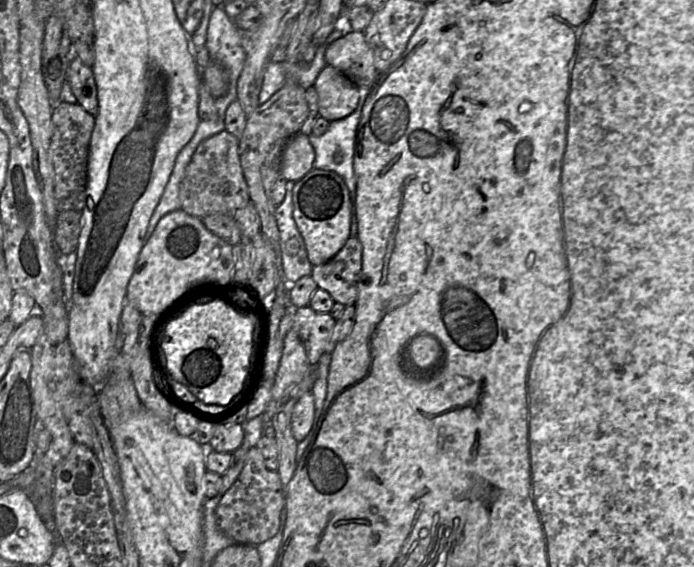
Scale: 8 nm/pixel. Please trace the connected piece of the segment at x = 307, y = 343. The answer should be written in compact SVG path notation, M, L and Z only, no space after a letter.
M307 305L296 309L294 324L309 363L317 365L325 352L325 346L330 339L336 320L330 313L318 313Z

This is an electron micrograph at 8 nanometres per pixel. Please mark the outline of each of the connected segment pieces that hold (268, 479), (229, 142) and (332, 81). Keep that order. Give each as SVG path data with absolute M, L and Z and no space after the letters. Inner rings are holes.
M257 446L249 449L245 465L216 508L219 529L238 544L257 546L276 535L280 525L280 513L285 506L285 489L277 471L268 470Z
M226 129L203 140L196 148L179 186L181 209L203 218L207 215L232 214L250 202L239 159L239 141Z
M328 64L318 75L314 87L318 94L318 115L328 121L341 120L357 108L360 89Z

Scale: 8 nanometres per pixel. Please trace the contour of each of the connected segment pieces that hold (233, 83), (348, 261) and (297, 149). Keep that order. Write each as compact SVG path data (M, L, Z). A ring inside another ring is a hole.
M222 5L212 11L206 44L212 62L225 66L229 71L229 85L225 95L215 99L220 119L228 106L237 99L237 81L244 66L246 53L239 40L238 28L225 12Z
M357 236L350 237L342 249L324 264L313 266L311 276L318 288L326 290L333 300L344 306L355 305L362 271L362 244Z
M297 133L283 149L280 174L287 181L298 181L314 169L315 150L309 137L304 133Z

